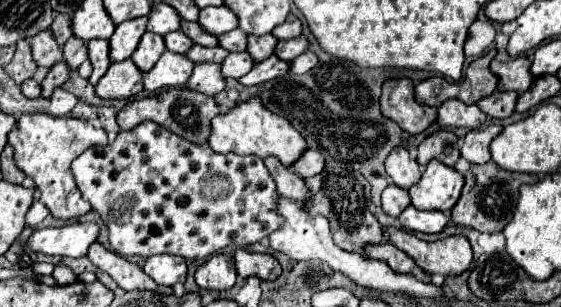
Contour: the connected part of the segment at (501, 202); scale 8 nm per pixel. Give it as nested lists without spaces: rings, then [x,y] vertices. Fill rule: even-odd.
[[[472,164],[466,174],[466,184],[462,188],[462,196],[456,202],[456,206],[452,208],[452,220],[458,226],[470,226],[478,232],[500,232],[512,218],[512,212],[514,212],[514,206],[518,200],[518,186],[534,184],[534,182],[538,182],[538,176],[508,172],[498,166],[496,178],[476,178],[474,168],[478,168],[478,166]],[[494,192],[498,192],[498,194],[494,194]]]

